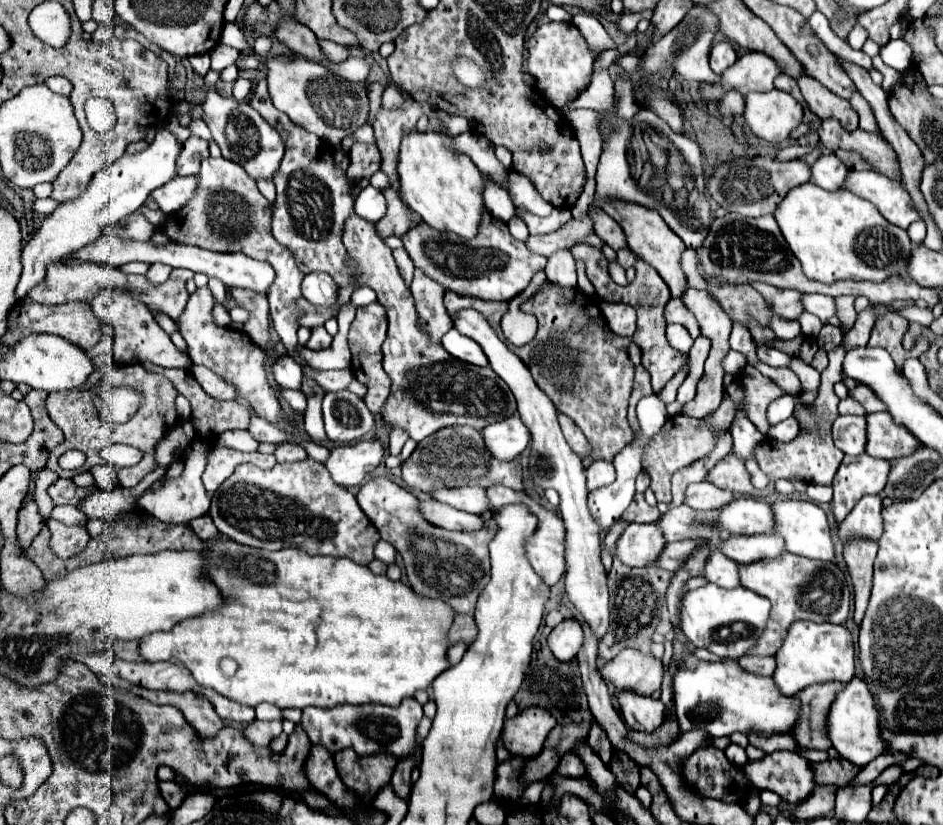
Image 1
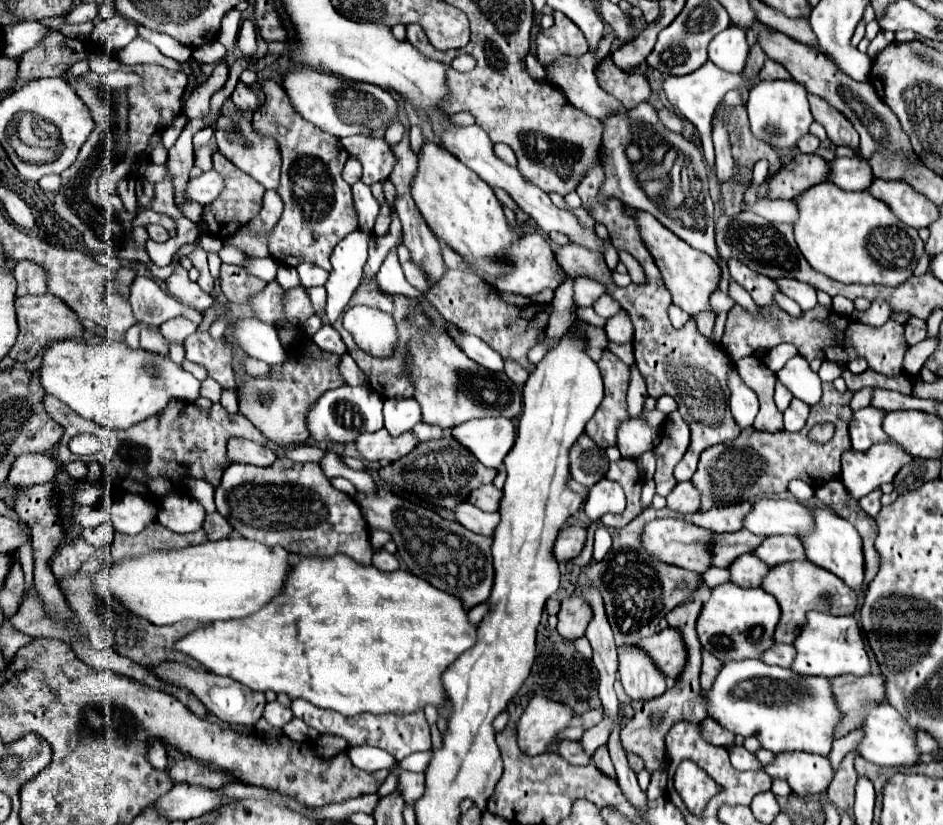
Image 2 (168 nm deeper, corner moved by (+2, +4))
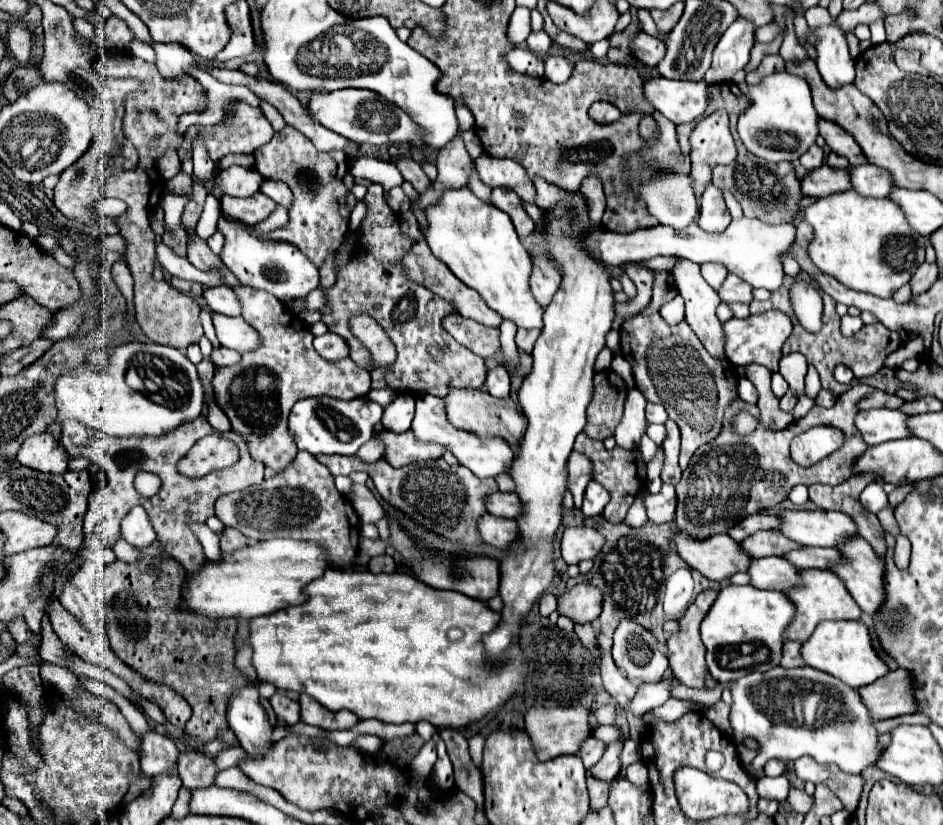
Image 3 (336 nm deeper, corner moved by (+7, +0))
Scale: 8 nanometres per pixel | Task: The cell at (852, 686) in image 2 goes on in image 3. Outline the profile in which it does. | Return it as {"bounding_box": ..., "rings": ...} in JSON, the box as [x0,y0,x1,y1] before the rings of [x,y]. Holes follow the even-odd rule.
{"bounding_box":[859,669,919,721],"rings":[[[895,669],[871,685],[859,689],[875,721],[919,711],[915,697],[915,677],[907,669]]]}

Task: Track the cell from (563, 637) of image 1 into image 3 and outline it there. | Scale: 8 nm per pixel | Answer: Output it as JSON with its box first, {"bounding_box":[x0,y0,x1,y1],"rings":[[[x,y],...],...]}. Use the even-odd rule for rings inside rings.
{"bounding_box":[559,583,603,623],"rings":[[[579,583],[559,597],[559,613],[571,617],[575,623],[591,623],[599,617],[603,593],[599,589]]]}

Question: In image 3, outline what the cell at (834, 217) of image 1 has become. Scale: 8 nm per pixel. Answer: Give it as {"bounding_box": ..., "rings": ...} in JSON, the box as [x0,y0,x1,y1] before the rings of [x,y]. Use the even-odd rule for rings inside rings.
{"bounding_box":[803,189,925,297],"rings":[[[853,189],[835,193],[823,199],[817,199],[803,211],[803,219],[815,229],[815,239],[809,245],[811,261],[827,275],[835,277],[839,283],[849,289],[871,293],[877,297],[891,297],[899,287],[909,283],[915,269],[925,261],[925,237],[915,233],[907,219],[903,217],[903,209],[895,205],[891,199],[873,199],[859,197]]]}

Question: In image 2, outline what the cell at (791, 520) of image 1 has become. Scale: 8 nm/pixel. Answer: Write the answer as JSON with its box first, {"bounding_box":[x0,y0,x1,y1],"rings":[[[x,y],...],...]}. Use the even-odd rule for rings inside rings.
{"bounding_box":[800,507,864,591],"rings":[[[826,507],[824,509],[810,509],[810,511],[812,511],[812,519],[814,519],[814,529],[808,535],[800,537],[800,541],[804,545],[806,559],[832,571],[846,585],[860,591],[862,581],[864,581],[864,555],[862,555],[862,539],[858,535],[858,531],[852,529],[852,525],[848,521],[840,519],[838,515],[834,515]]]}

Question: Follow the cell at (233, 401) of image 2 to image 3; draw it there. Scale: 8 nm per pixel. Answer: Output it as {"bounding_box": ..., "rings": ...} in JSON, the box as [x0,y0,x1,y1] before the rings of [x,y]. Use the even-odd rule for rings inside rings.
{"bounding_box":[207,399,231,431],"rings":[[[215,399],[211,401],[211,405],[209,405],[209,413],[207,413],[207,421],[211,423],[211,427],[213,429],[217,429],[217,431],[231,431],[231,425],[229,425],[229,419],[227,419],[227,415],[219,409],[219,405],[215,403]]]}

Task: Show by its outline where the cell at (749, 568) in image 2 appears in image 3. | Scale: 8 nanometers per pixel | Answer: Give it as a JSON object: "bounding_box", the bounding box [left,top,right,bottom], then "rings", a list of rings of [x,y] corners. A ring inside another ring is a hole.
{"bounding_box":[749,557,801,591],"rings":[[[763,557],[753,559],[749,567],[751,585],[757,589],[787,591],[801,585],[801,571],[795,569],[785,557]]]}

